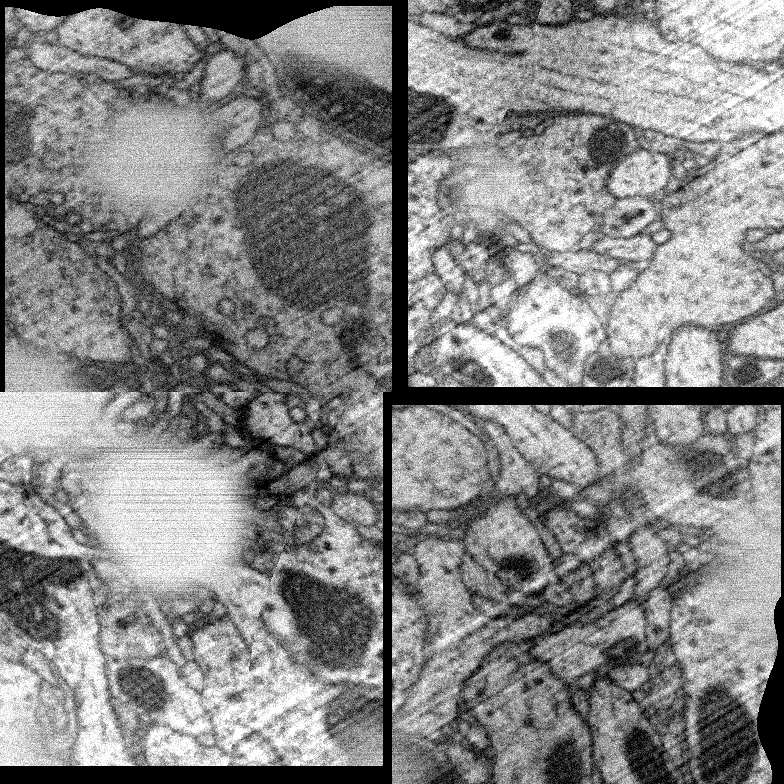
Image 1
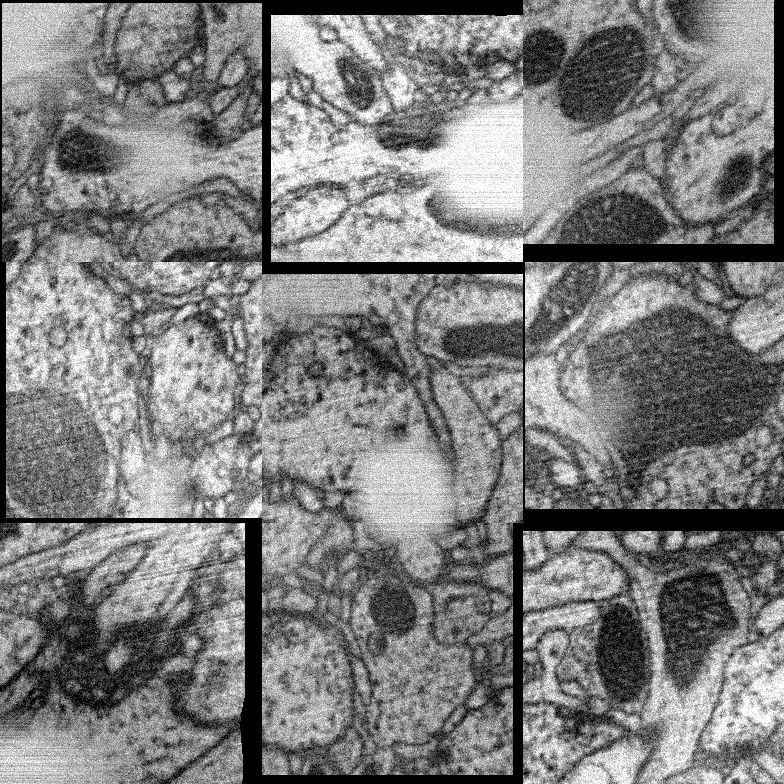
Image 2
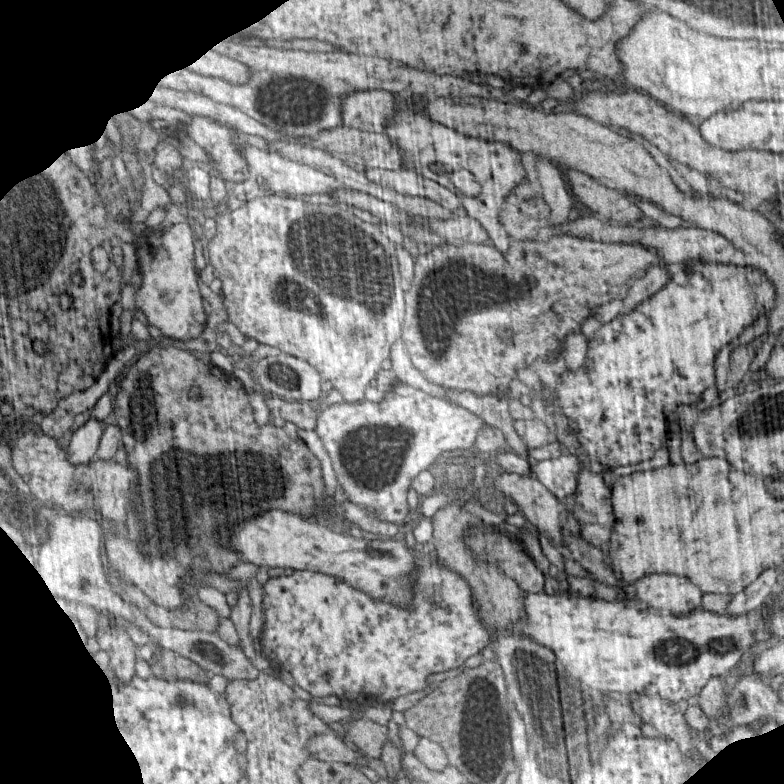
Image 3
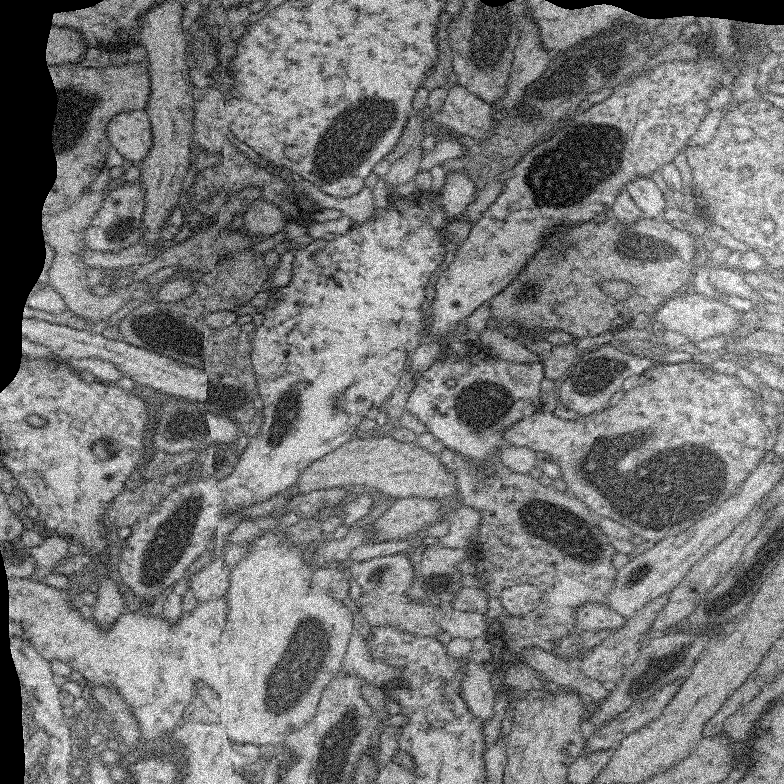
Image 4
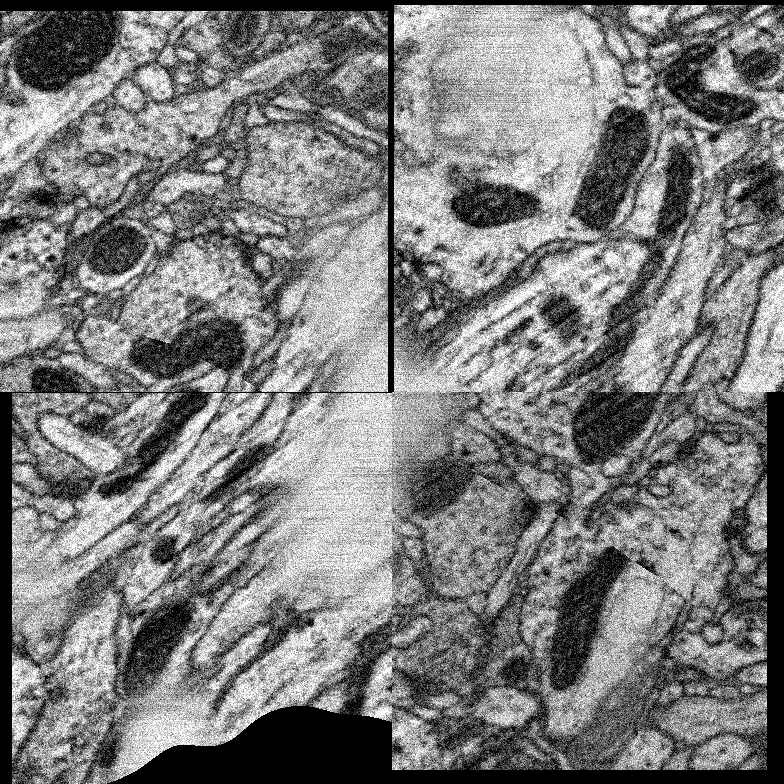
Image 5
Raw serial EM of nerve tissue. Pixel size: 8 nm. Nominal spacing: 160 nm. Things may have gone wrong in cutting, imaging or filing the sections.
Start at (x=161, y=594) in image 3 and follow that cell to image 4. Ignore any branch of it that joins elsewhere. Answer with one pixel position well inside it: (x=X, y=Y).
(x=557, y=290)

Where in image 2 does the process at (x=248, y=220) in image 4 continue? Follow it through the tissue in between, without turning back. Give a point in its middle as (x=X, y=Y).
(x=578, y=613)

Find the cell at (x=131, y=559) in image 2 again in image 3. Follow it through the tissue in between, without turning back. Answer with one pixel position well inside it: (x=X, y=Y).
(x=599, y=199)

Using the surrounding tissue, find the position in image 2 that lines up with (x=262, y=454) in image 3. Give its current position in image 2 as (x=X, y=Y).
(x=749, y=426)

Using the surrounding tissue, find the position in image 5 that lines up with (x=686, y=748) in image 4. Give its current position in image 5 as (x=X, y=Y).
(x=238, y=590)

